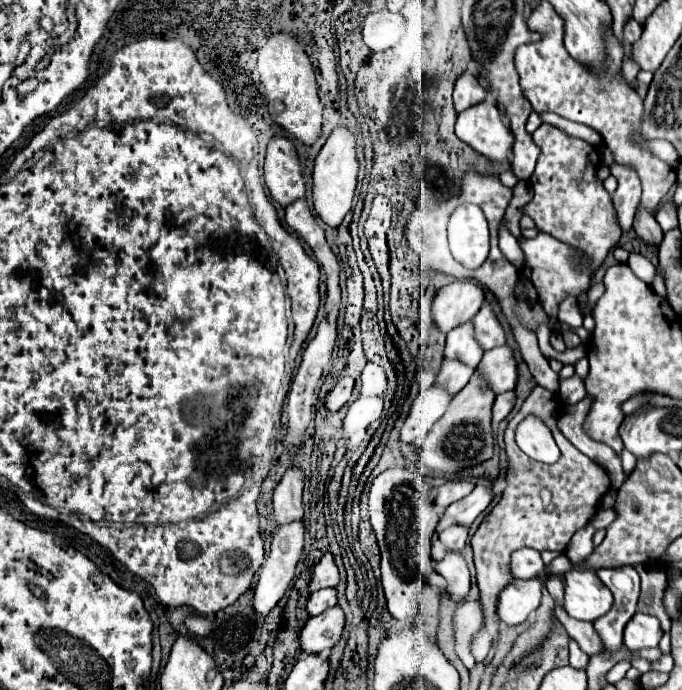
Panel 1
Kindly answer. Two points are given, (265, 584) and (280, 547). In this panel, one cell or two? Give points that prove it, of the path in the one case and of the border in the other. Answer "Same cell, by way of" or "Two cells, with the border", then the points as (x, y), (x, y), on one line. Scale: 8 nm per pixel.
Same cell, by way of (275, 565)

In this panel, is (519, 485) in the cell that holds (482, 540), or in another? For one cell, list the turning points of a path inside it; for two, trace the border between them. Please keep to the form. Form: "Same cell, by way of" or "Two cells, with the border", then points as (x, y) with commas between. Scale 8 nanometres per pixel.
Same cell, by way of (517, 492)

